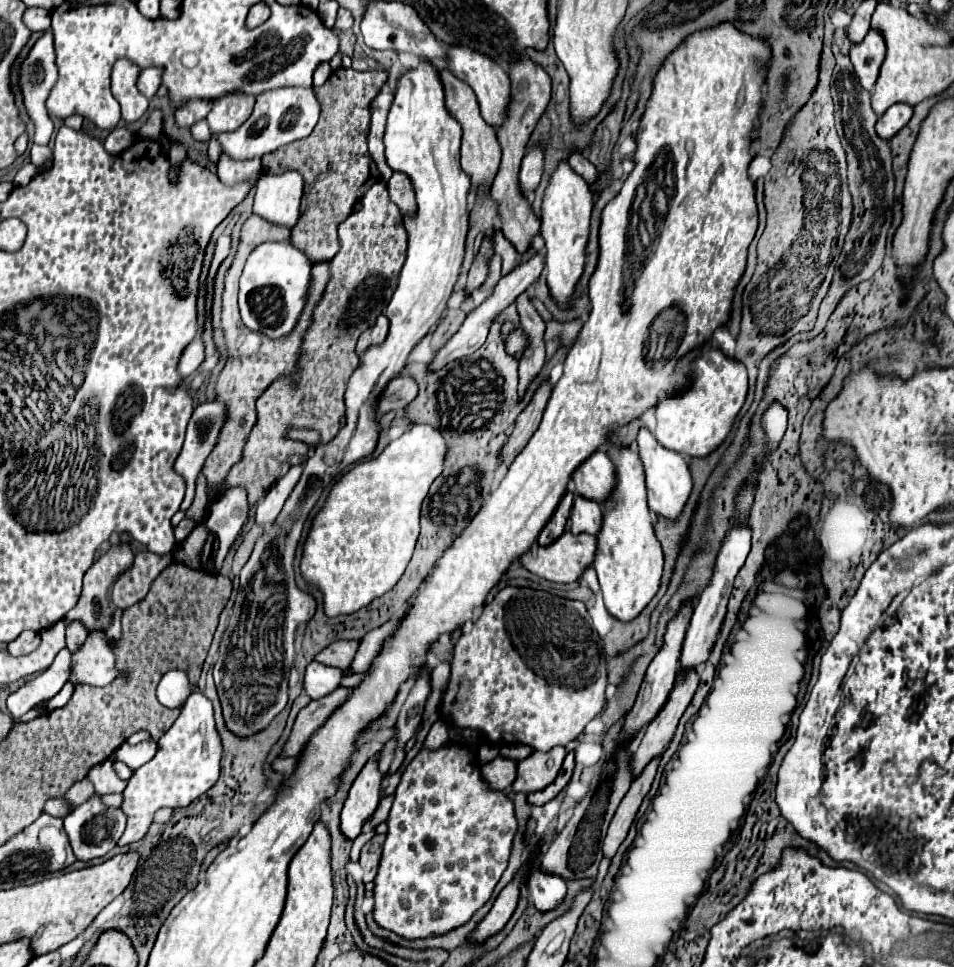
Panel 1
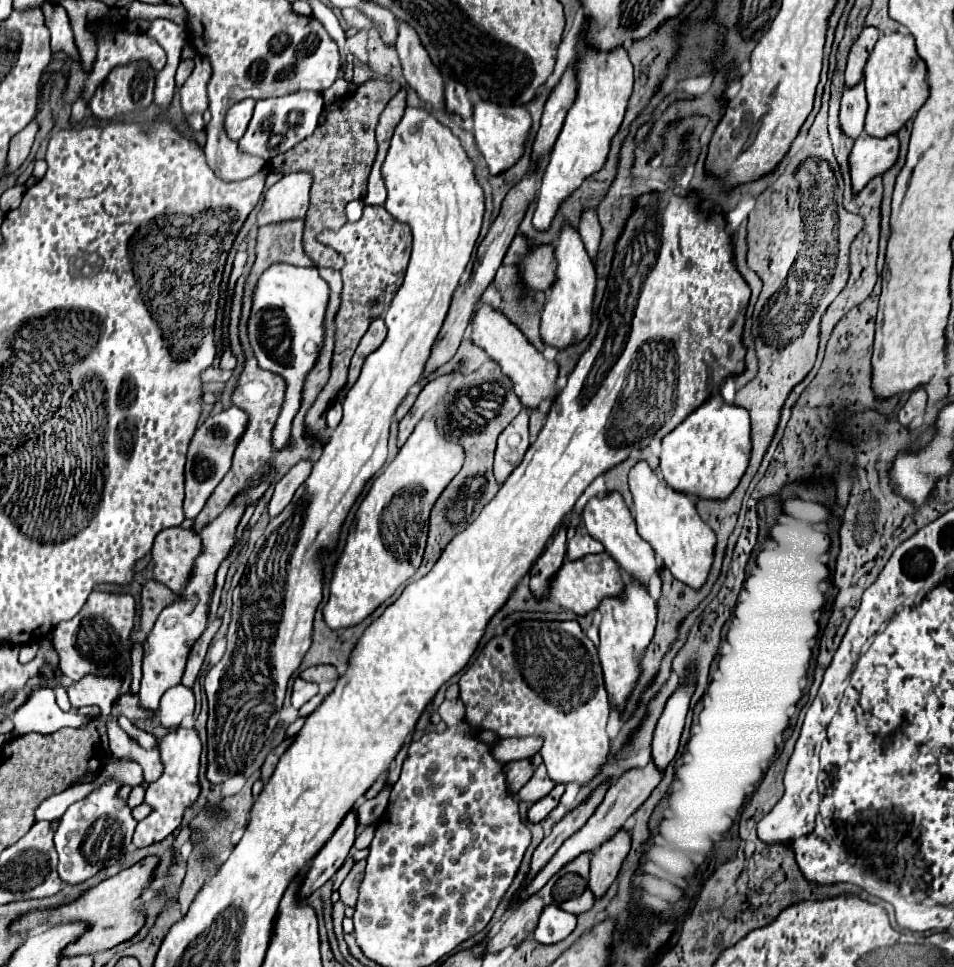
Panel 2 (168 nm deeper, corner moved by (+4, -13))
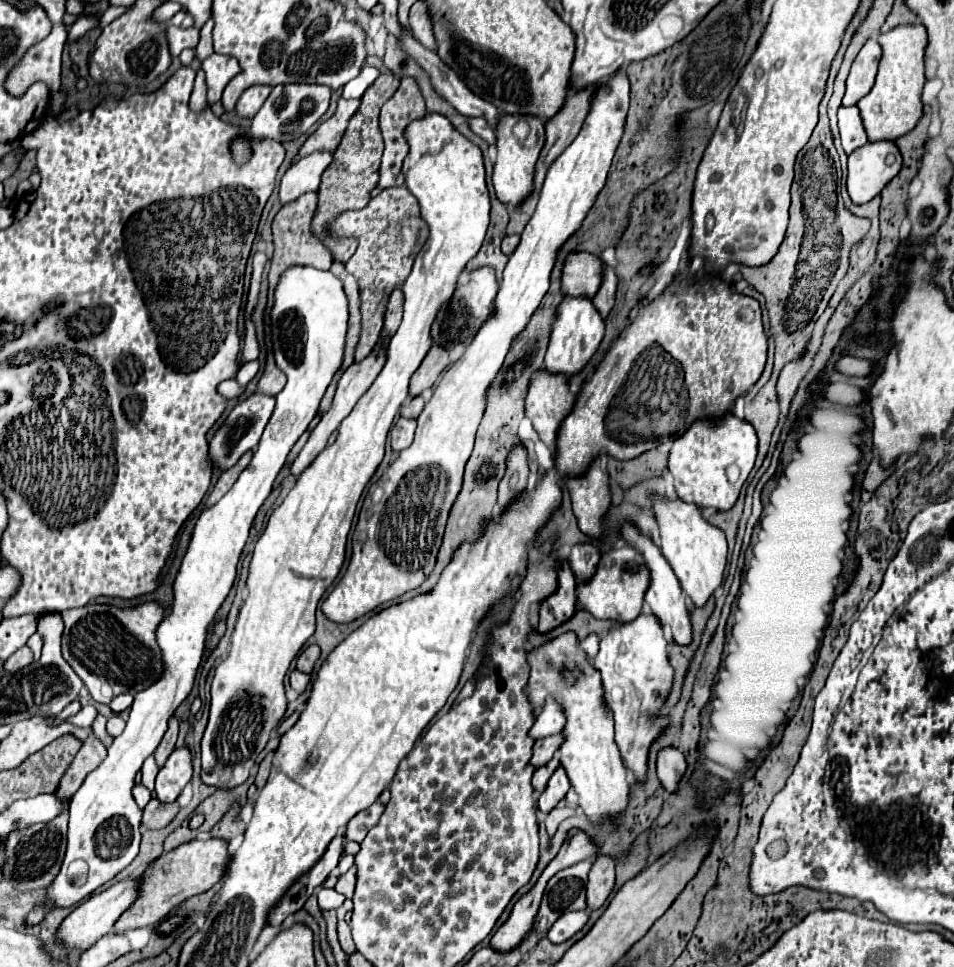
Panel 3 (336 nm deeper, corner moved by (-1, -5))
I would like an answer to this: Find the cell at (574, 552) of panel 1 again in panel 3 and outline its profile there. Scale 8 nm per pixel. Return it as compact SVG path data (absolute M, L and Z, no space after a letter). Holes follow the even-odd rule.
M609 549L601 555L597 573L589 583L577 585L579 605L589 611L597 619L613 619L619 623L631 623L641 615L643 597L647 591L647 583L651 583L651 575L643 563L643 555L635 549Z

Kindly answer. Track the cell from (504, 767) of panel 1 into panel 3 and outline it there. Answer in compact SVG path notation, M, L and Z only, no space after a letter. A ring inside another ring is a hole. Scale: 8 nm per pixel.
M555 733L555 735L549 735L549 737L537 739L537 741L535 741L535 747L533 747L531 763L533 763L535 767L545 765L545 763L555 755L555 751L561 747L561 743L563 743L563 733Z

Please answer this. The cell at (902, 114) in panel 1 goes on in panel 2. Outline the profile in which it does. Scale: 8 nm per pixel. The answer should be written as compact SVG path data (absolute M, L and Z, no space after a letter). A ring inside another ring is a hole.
M888 135L886 139L866 137L856 139L854 149L850 153L850 171L852 171L852 187L860 191L872 177L888 171L898 157L898 137Z

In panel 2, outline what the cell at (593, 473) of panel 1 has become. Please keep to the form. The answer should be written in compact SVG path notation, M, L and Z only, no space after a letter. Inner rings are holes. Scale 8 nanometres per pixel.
M612 491L612 493L606 493L604 497L590 497L584 511L582 511L582 523L584 523L586 531L606 547L606 551L612 555L612 559L628 575L632 575L640 583L648 585L648 579L652 577L652 573L656 573L660 569L660 565L656 563L654 549L638 535L634 517L632 517L630 509L626 507L620 493Z

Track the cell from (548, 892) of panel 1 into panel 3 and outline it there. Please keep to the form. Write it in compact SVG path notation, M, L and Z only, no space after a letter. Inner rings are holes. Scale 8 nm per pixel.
M573 911L573 913L567 913L567 915L561 915L555 925L551 927L549 931L549 941L551 943L563 943L567 939L571 939L575 933L579 933L585 923L589 921L589 913L587 911Z

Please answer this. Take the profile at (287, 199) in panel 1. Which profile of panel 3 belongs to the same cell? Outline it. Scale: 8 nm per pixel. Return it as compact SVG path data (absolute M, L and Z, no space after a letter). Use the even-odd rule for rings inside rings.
M315 151L301 157L297 163L293 163L281 179L281 187L279 187L281 203L285 205L307 191L317 191L321 183L321 175L329 167L331 159L333 153Z

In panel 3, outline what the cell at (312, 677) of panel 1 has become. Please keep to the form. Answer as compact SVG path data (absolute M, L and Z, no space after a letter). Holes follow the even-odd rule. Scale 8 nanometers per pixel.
M293 671L293 673L289 675L289 683L291 683L291 687L293 687L297 693L303 693L305 687L309 685L309 675L307 675L307 673L301 673L301 671Z

